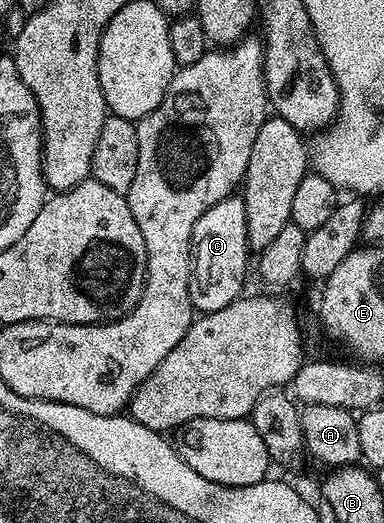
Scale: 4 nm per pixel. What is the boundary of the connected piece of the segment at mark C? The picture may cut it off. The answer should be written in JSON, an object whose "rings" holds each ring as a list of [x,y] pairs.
{"rings":[[[231,195],[220,203],[208,207],[200,219],[196,219],[196,227],[190,240],[190,278],[188,279],[188,295],[192,299],[195,310],[199,314],[220,311],[220,307],[228,307],[228,303],[243,296],[242,284],[246,281],[246,268],[252,265],[252,250],[248,239],[248,219],[244,211],[241,196]]]}

